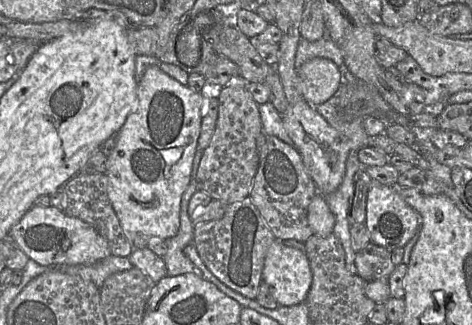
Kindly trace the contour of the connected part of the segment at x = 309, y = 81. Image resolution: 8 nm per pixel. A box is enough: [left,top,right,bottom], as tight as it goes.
[298,58,343,107]

